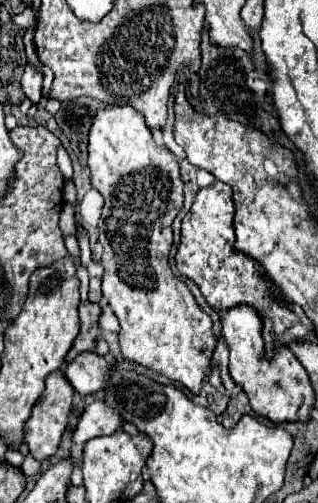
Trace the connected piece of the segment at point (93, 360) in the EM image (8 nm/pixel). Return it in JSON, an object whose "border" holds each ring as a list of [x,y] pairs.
{"border":[[[82,352],[78,358],[74,358],[70,364],[66,364],[66,378],[70,380],[72,388],[86,396],[96,390],[100,390],[108,382],[110,362],[104,356],[98,356],[94,352]]]}

